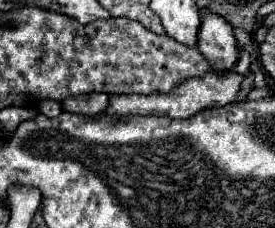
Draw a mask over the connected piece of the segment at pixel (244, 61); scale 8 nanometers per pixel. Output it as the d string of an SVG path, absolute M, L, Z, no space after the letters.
M239 47L239 53L240 57L234 67L234 71L237 71L237 73L240 73L243 77L246 77L250 68L250 56L249 53L241 47Z

